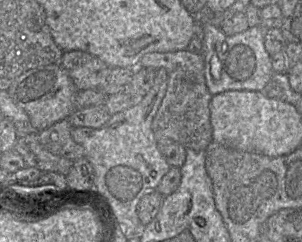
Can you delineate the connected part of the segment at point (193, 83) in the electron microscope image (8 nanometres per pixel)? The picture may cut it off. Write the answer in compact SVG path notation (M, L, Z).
M188 50L164 53L151 52L145 54L140 59L139 66L156 70L164 68L168 73L166 93L152 122L152 131L157 142L172 140L184 146L185 149L189 148L195 151L205 151L208 145L213 141L209 108L212 95L205 82L204 65L204 58L201 54L193 53Z

